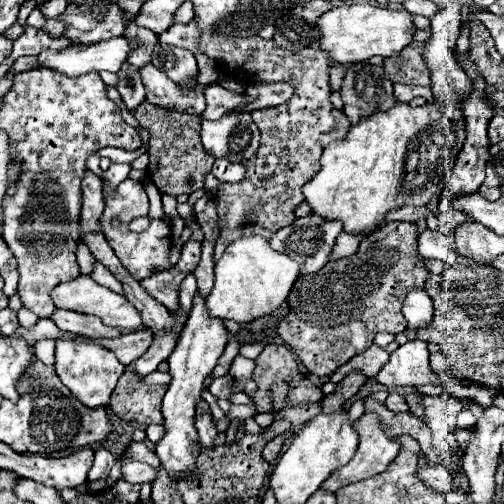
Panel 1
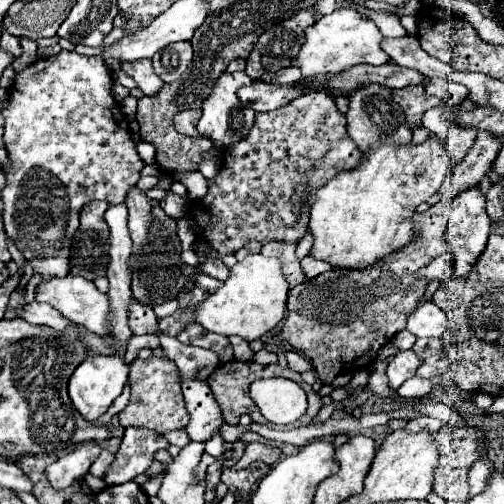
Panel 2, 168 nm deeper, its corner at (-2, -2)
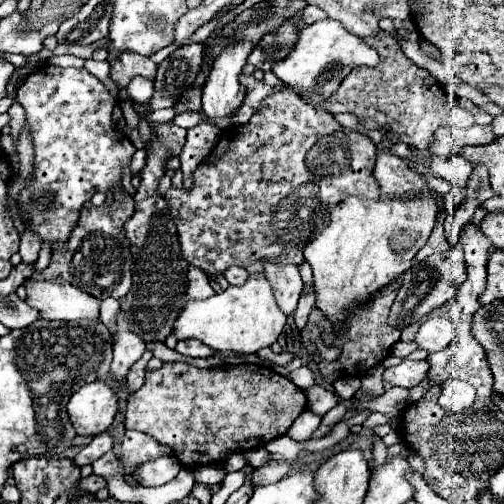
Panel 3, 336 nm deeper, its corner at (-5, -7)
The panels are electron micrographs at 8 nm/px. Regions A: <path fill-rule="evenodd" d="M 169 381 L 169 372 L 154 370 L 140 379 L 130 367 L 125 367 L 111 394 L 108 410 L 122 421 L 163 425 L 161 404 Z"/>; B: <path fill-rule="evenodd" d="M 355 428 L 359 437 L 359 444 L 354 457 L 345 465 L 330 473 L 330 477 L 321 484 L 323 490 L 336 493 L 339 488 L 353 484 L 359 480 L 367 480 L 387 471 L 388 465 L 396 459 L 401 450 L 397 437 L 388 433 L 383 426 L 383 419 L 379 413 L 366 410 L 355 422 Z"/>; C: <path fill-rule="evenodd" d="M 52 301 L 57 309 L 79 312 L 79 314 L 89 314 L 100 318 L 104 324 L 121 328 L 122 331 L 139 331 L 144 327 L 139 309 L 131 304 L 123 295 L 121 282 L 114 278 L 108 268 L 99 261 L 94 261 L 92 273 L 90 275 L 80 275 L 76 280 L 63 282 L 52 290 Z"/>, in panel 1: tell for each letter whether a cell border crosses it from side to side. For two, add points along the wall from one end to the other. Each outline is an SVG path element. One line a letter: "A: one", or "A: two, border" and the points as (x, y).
A: two, border (143, 379), (147, 384), (166, 385)
B: one
C: two, border (89, 276), (96, 282), (122, 294)

